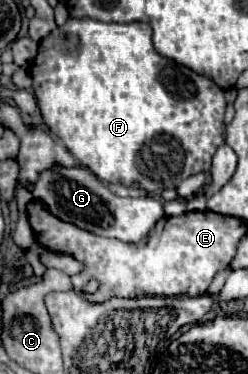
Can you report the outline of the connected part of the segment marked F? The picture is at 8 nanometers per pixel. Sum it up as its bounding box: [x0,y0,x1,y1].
[31,17,227,193]

